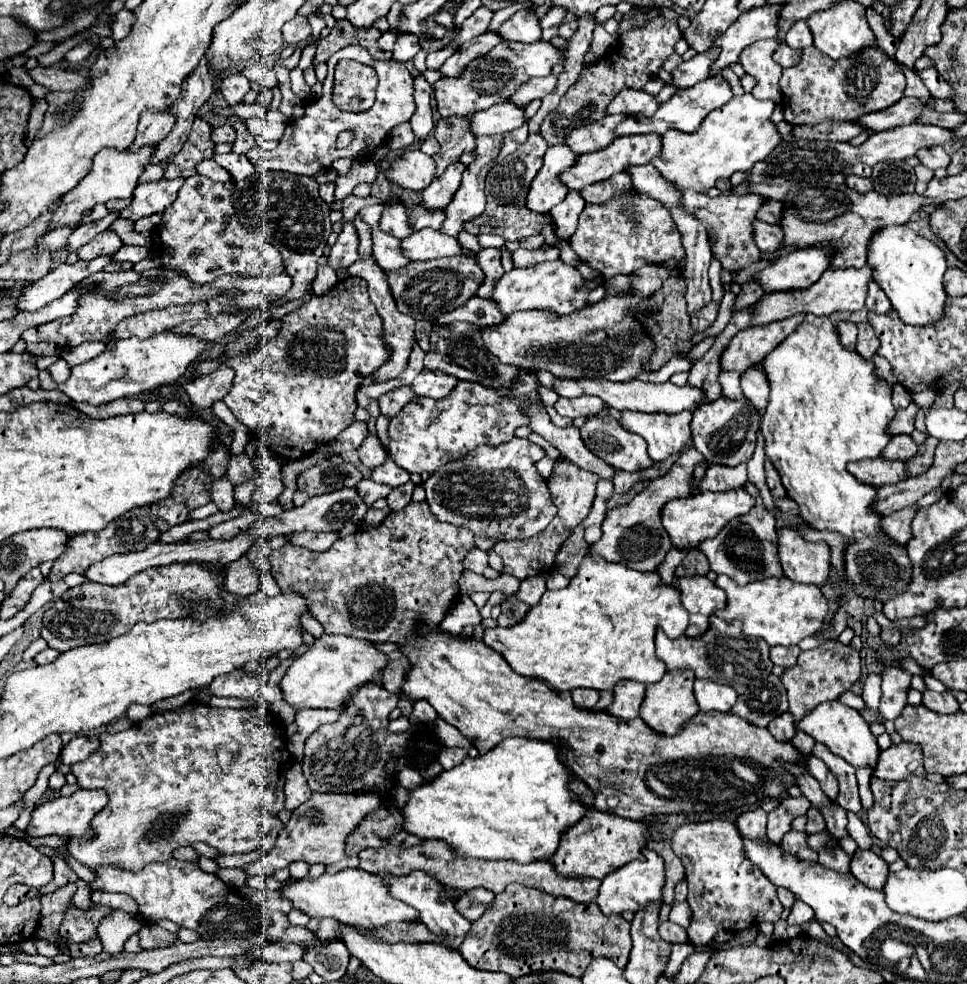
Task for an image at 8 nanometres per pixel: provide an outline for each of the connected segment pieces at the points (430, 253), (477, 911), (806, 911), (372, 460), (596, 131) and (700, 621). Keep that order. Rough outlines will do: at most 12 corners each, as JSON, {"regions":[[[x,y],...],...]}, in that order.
{"regions":[[[424,228],[400,242],[410,260],[458,256],[458,240]],[[472,888],[454,904],[470,922],[478,920],[494,894]],[[800,900],[790,908],[788,922],[804,924],[814,918],[814,910]],[[368,434],[358,448],[364,466],[378,468],[386,456],[380,440]],[[604,116],[566,136],[576,154],[604,148],[626,116]],[[706,576],[674,582],[690,614],[686,636],[700,636],[726,594]]]}

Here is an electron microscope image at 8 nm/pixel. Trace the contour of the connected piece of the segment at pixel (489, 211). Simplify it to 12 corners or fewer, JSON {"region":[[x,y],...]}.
{"region":[[540,132],[492,166],[486,210],[466,230],[508,242],[540,234],[548,214],[526,192],[548,144]]}

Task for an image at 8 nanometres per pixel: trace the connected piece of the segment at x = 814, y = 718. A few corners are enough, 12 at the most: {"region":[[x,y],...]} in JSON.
{"region":[[818,704],[796,726],[854,768],[874,768],[876,738],[854,708]]}

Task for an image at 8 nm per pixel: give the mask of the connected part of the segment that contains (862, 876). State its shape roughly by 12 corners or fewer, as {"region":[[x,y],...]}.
{"region":[[856,850],[850,874],[882,888],[888,864],[872,850]]}

